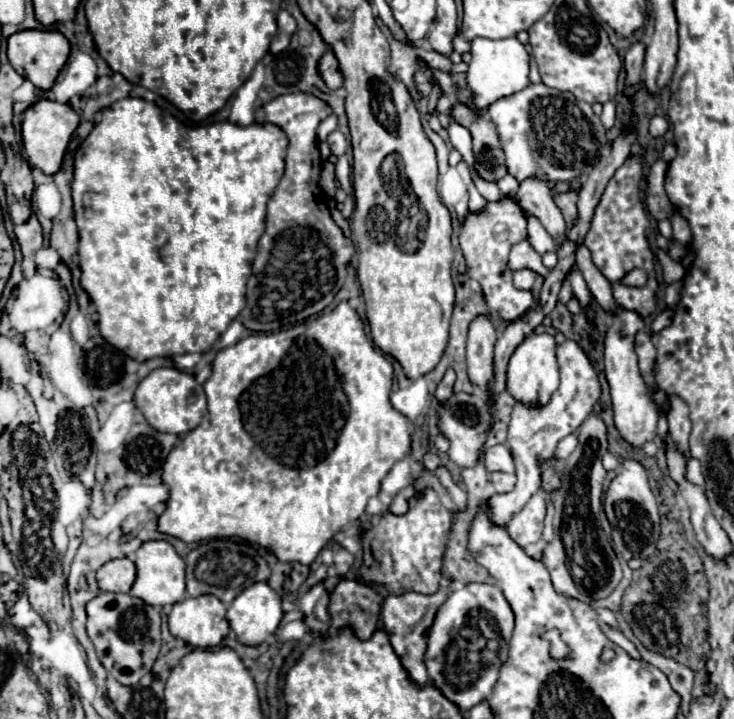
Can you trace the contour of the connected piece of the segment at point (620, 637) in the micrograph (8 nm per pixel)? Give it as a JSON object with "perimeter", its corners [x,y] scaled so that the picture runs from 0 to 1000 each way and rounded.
{"perimeter":[[[817,868],[817,873],[820,873],[820,879],[837,893],[837,896],[842,896],[842,898],[847,898],[861,915],[872,915],[872,910],[869,910],[869,904],[864,901],[864,896],[847,882],[847,879],[842,879],[842,876],[837,876],[837,873],[831,873],[828,868]]]}

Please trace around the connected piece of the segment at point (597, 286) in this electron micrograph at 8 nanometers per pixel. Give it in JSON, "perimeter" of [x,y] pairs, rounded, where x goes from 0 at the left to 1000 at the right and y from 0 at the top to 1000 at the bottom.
{"perimeter":[[[796,339],[787,342],[787,348],[785,348],[785,367],[787,367],[787,376],[790,376],[790,381],[796,384],[804,406],[809,409],[812,420],[815,420],[826,434],[834,437],[834,431],[839,428],[839,423],[837,423],[837,414],[834,414],[831,392],[828,392],[828,389],[817,381],[817,376],[809,370],[807,356],[804,356],[804,348],[801,348]]]}

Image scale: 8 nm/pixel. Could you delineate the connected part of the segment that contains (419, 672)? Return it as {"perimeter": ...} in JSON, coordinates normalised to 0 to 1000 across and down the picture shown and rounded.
{"perimeter":[[[599,815],[597,823],[580,829],[569,823],[553,823],[545,829],[526,829],[520,837],[520,857],[523,857],[523,873],[531,882],[534,898],[540,910],[548,915],[550,929],[559,935],[559,943],[569,951],[583,949],[583,935],[578,926],[578,904],[583,901],[583,876],[589,873],[589,865],[594,860],[594,848],[608,837],[610,832],[610,815]]]}

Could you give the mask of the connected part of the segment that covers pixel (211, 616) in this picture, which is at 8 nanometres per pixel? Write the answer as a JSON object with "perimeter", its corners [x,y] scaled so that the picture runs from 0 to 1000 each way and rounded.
{"perimeter":[[[275,826],[267,832],[256,829],[237,840],[229,857],[229,868],[240,887],[267,901],[297,898],[313,879],[308,843],[297,832],[289,832],[289,826]]]}

